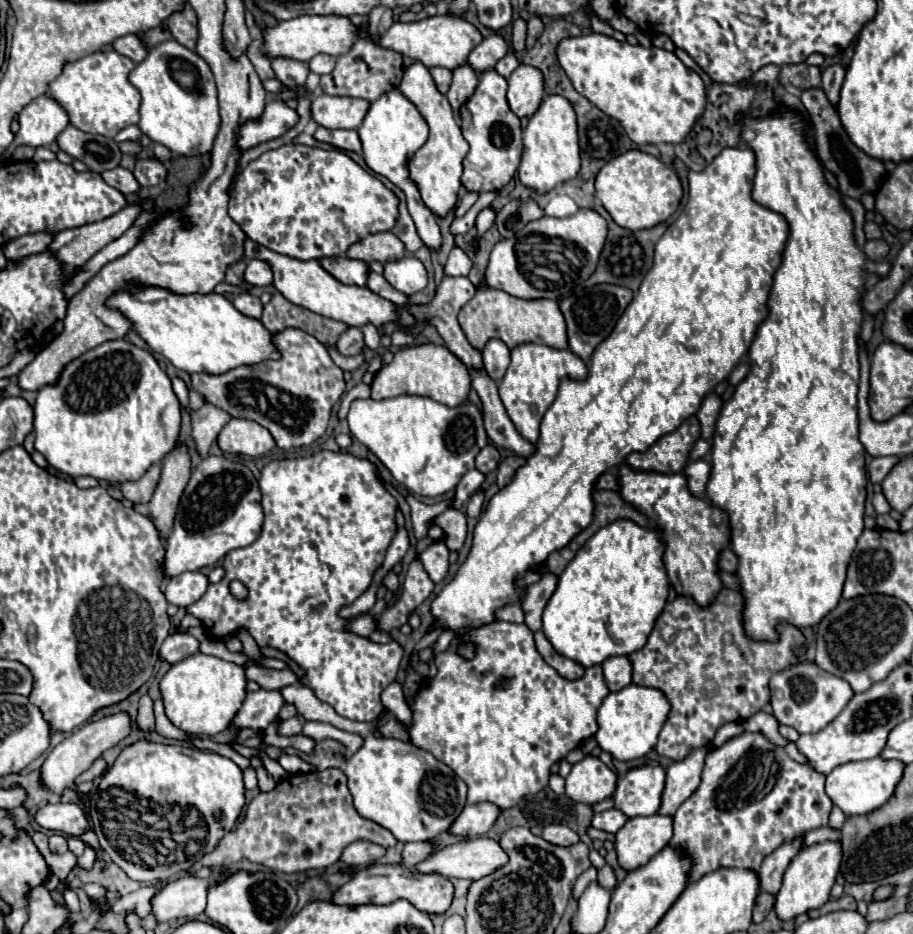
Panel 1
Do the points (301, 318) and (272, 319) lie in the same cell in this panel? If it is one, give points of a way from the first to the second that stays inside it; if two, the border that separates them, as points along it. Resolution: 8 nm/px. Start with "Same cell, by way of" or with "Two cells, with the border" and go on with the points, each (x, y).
Same cell, by way of (290, 321)

